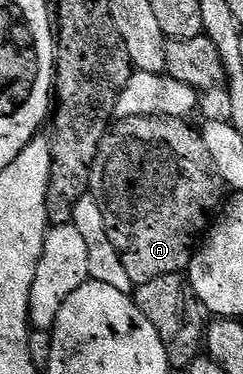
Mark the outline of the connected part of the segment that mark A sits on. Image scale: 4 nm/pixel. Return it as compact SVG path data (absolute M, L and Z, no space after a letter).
M125 117L116 120L108 128L107 134L99 141L99 150L91 168L91 184L89 193L95 197L104 216L105 231L109 240L120 255L121 263L125 265L126 274L135 287L149 283L149 279L161 279L161 275L173 275L190 270L191 259L197 248L197 242L206 234L213 218L218 214L225 201L225 186L209 151L205 151L205 143L200 130L190 129L186 120L178 117Z

